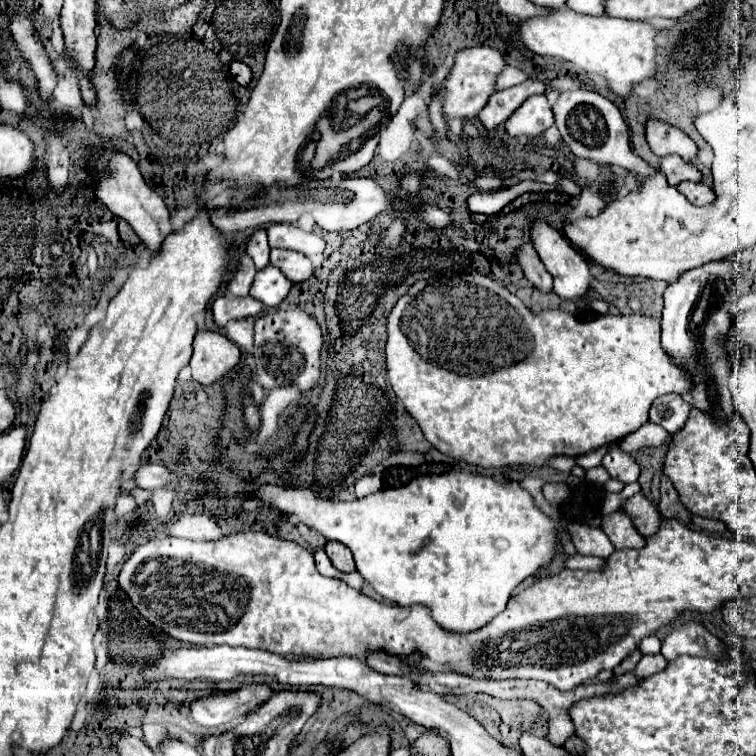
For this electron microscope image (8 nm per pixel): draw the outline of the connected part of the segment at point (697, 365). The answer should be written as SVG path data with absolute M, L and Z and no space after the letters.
M739 256L707 262L683 272L679 280L665 290L665 308L661 318L661 346L677 366L687 370L691 380L691 406L707 412L717 424L723 424L725 418L731 418L737 412L727 386L731 364L727 362L723 348L725 336L731 330L729 282L733 280L735 264L739 264Z

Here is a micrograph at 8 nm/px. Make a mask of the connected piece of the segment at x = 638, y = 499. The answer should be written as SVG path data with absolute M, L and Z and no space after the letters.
M637 494L633 498L629 498L625 504L623 504L623 510L631 516L637 532L647 538L651 534L657 532L659 528L659 520L661 520L661 514L657 510L657 506L647 500L643 494Z

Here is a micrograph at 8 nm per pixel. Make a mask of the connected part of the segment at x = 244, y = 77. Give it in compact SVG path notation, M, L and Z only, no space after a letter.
M231 60L231 62L229 62L229 74L231 74L231 78L233 78L235 82L239 82L241 86L247 86L247 84L251 82L251 78L253 78L251 68L249 68L247 64L239 62L239 60Z

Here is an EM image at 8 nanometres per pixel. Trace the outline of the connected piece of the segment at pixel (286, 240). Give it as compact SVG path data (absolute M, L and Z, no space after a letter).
M271 224L267 228L271 248L287 248L305 256L315 256L325 250L325 240L315 232L305 232L293 224Z

